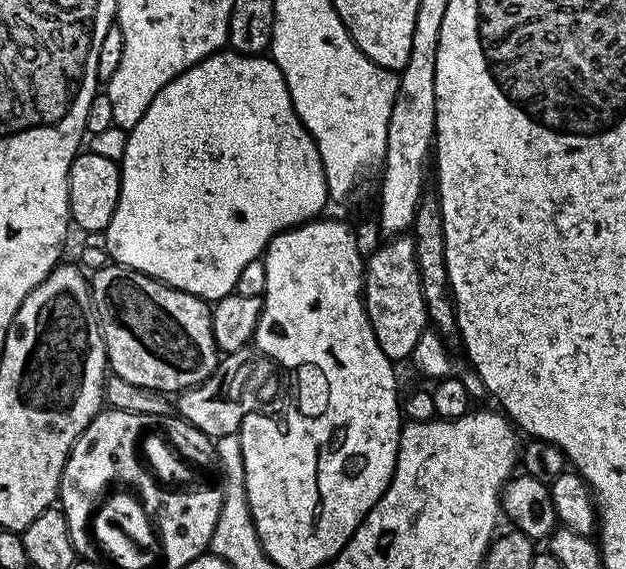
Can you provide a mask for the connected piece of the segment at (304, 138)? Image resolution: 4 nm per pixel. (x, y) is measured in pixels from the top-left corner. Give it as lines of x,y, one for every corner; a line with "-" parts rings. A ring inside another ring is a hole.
221,50
190,66
182,74
178,74
178,78
166,82
166,86
162,86
158,94
154,94
154,102
146,106
146,114
142,114
138,126
128,132
124,159
119,161
119,166
118,206
114,210
114,218
103,231
104,247
108,249
109,257
125,268
132,268
150,278
161,280
172,288
182,290
186,294
194,294
209,302
232,295
236,290
238,274
242,274
242,266
250,266
250,262
261,259
268,243
280,232
317,219
323,213
320,211
323,210
324,203
329,203
330,200
322,158
318,154
316,144
294,110
294,102
290,98
290,90
286,86
282,70
275,60
264,54
244,56
241,52

